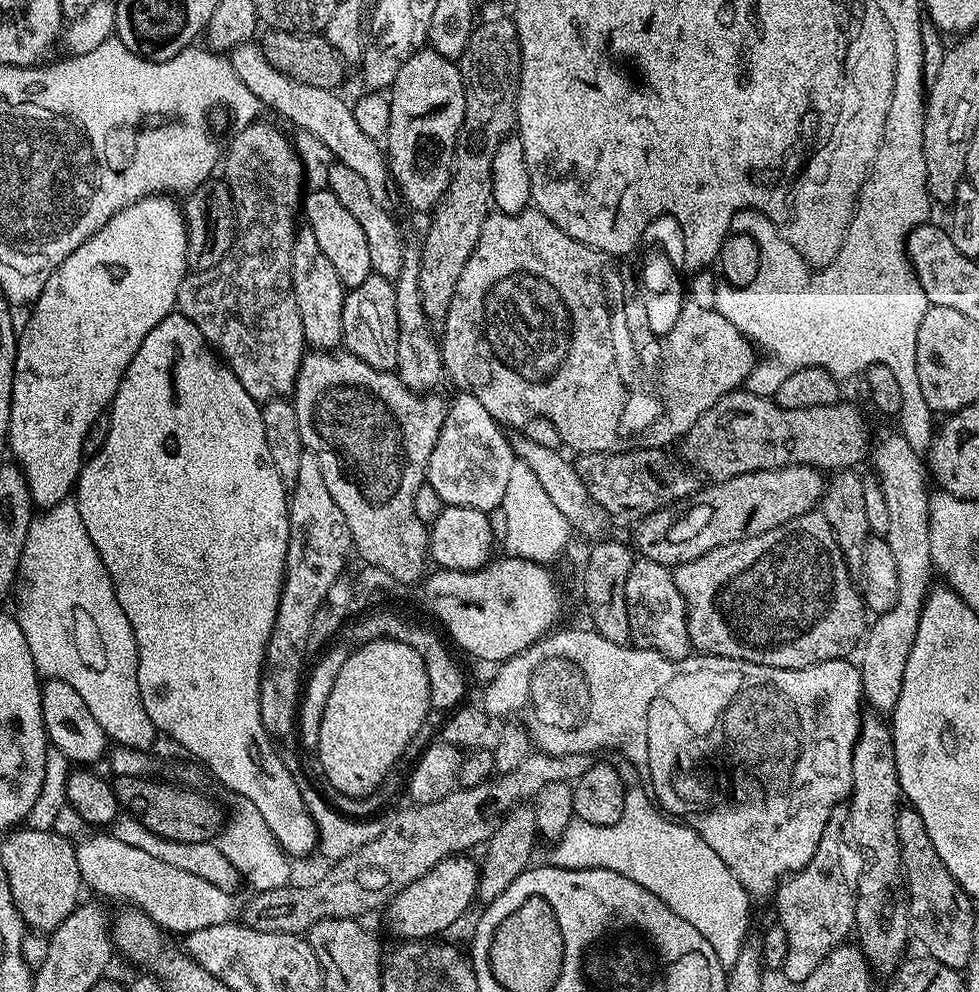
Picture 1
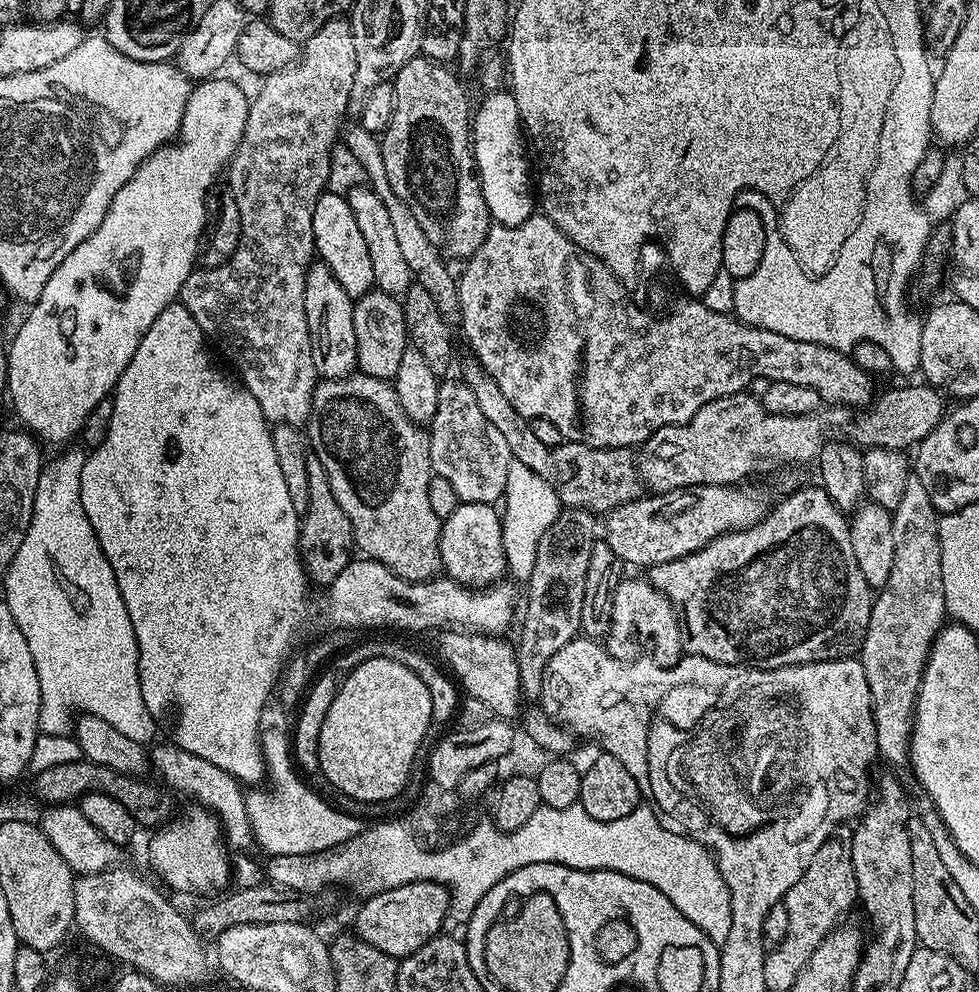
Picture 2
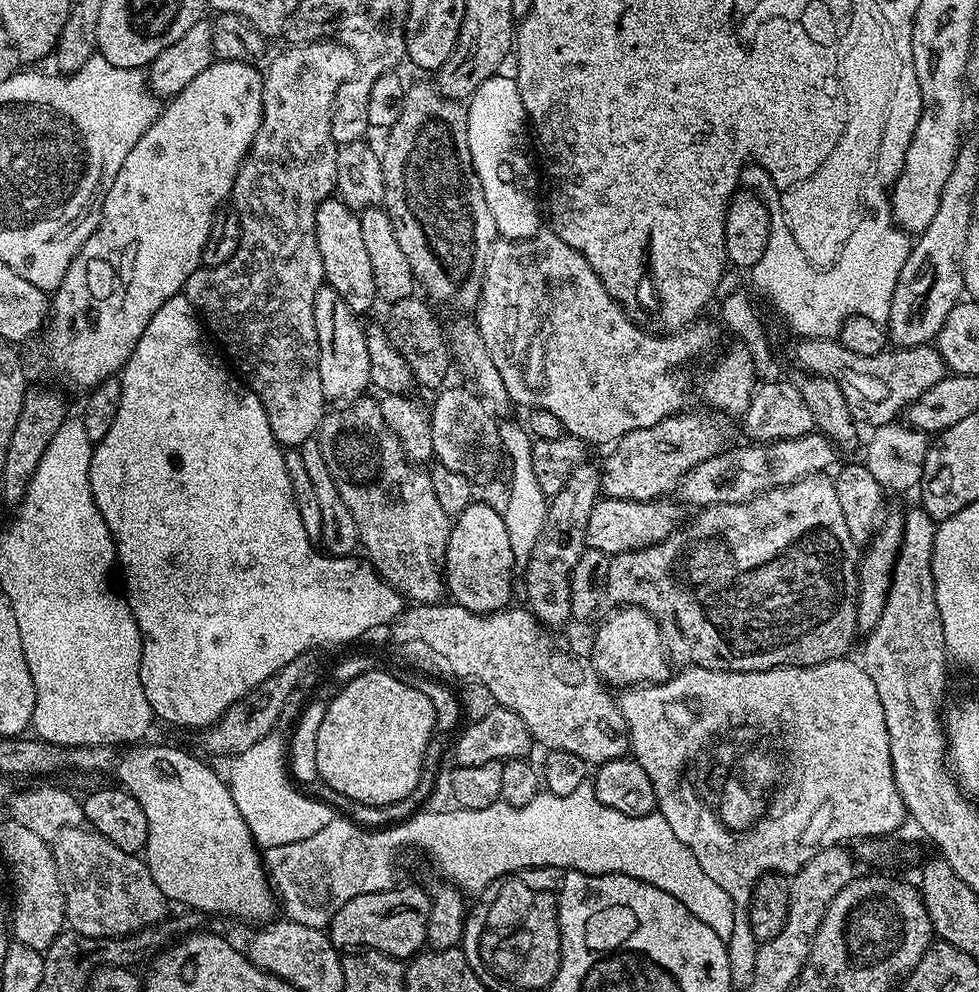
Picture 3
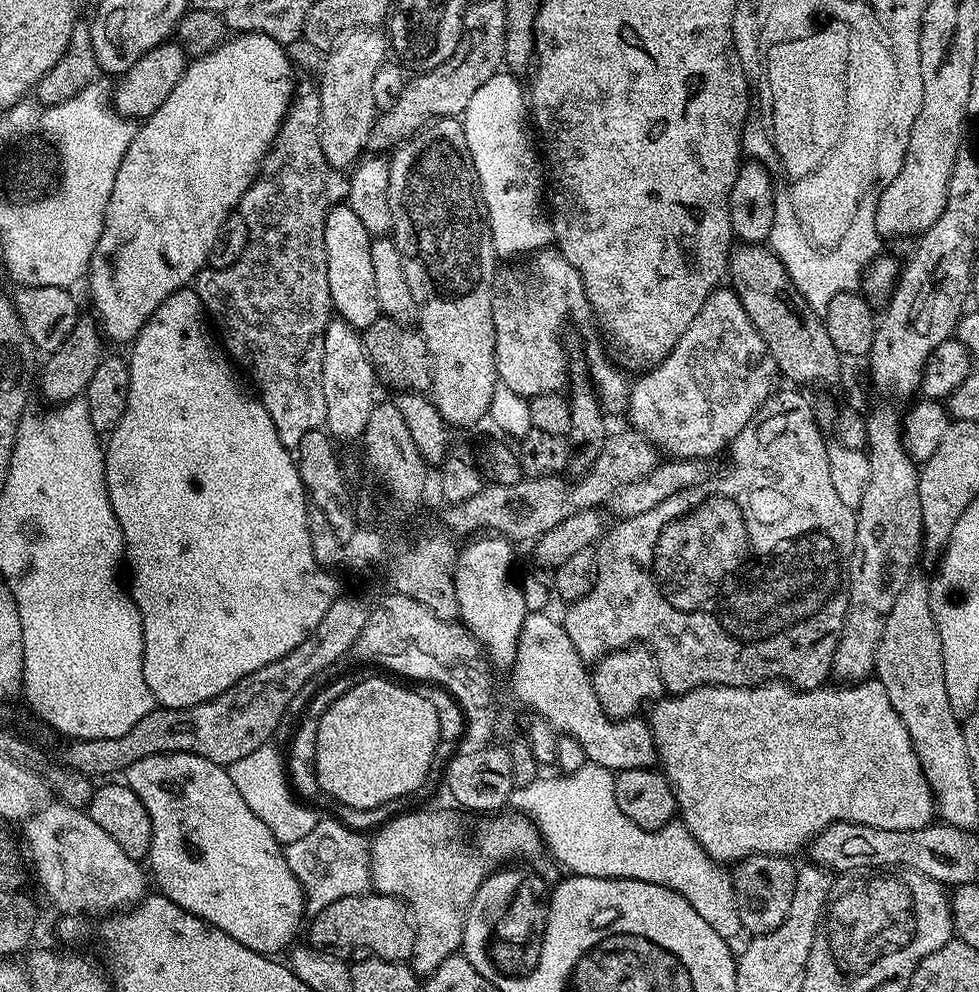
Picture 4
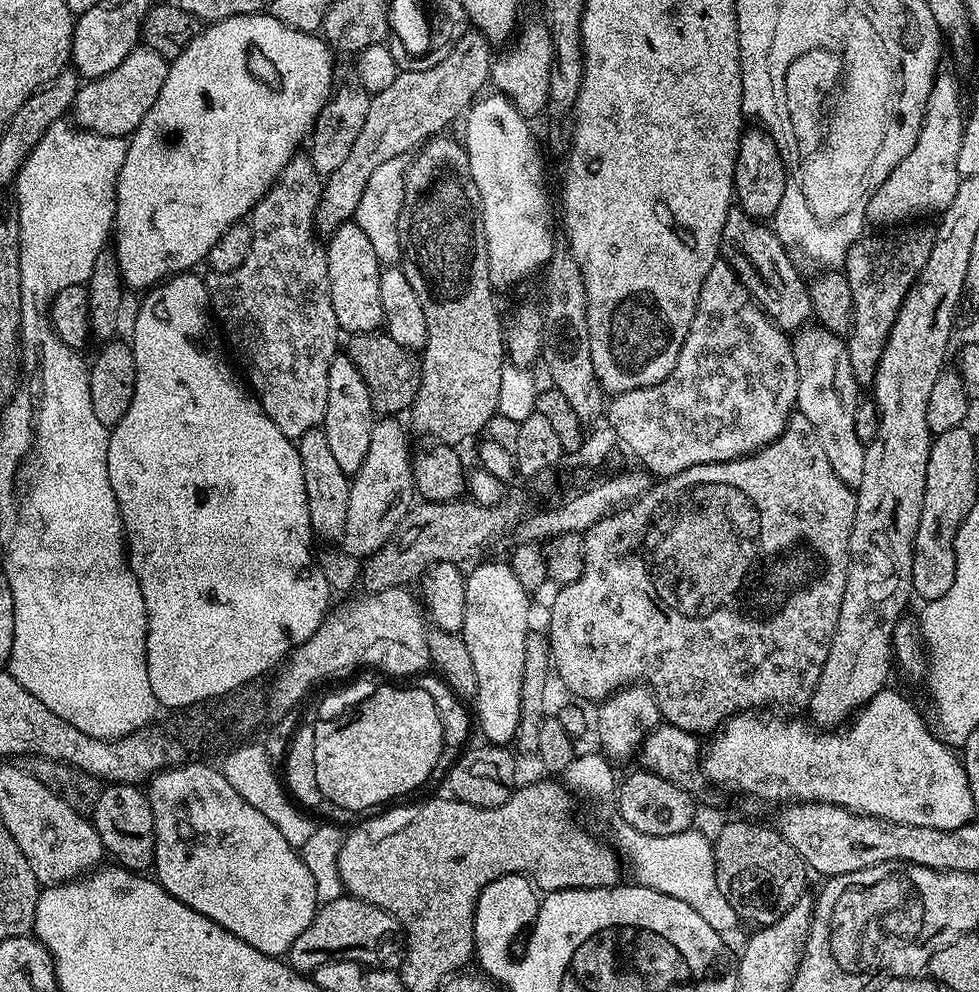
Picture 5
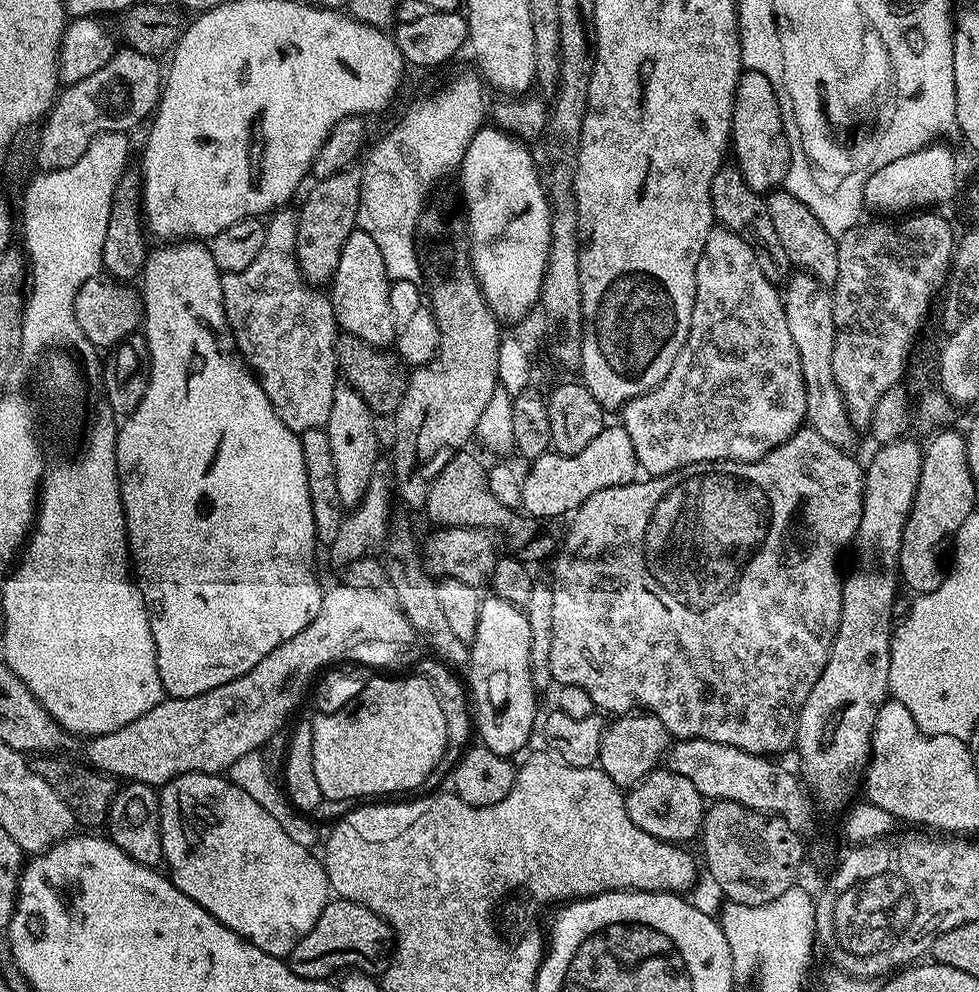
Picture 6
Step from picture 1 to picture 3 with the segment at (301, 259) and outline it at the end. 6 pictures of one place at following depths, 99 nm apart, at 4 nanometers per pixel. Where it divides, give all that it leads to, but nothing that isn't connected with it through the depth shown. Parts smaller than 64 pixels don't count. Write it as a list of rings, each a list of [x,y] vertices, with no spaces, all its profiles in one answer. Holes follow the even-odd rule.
[[[327,286],[314,294],[314,322],[318,334],[318,362],[316,378],[318,392],[322,397],[333,400],[333,405],[347,406],[353,400],[359,400],[369,391],[370,354],[366,350],[368,333],[365,325],[359,324],[358,313],[346,306],[346,301],[338,295],[338,290]]]

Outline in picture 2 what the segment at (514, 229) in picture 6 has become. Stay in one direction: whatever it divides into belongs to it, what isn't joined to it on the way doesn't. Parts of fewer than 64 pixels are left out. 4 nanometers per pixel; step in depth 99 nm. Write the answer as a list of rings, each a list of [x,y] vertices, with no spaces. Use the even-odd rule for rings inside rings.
[[[492,90],[487,93],[488,96],[484,101],[480,104],[480,109],[475,109],[474,115],[470,120],[470,135],[472,138],[472,151],[474,153],[474,159],[476,161],[476,170],[480,177],[480,193],[484,196],[484,201],[486,202],[486,206],[488,207],[488,215],[491,217],[495,223],[505,224],[506,226],[518,226],[522,222],[526,222],[532,217],[534,214],[534,208],[532,208],[532,196],[534,200],[534,180],[530,175],[528,177],[528,164],[530,168],[530,160],[524,157],[524,148],[526,152],[526,133],[520,122],[520,111],[518,110],[518,102],[516,101],[516,97],[512,95],[511,91],[508,90]]]

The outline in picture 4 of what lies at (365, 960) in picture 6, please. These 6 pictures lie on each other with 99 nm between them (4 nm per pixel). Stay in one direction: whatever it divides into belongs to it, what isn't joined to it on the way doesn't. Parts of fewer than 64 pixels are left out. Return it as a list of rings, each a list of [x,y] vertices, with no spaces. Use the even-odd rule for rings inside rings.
[[[369,890],[361,896],[339,898],[338,902],[313,915],[310,922],[307,943],[317,952],[348,958],[351,952],[361,948],[361,953],[383,960],[408,962],[412,959],[416,928],[412,925],[407,904],[396,896],[382,896]]]

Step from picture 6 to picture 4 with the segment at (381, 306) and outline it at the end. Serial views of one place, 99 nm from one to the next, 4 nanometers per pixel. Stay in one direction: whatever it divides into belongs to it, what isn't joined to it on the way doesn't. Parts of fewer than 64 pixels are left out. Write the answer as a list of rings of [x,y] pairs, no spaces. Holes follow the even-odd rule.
[[[344,202],[333,206],[326,214],[324,233],[326,234],[326,278],[330,278],[330,298],[335,315],[357,330],[374,326],[374,322],[382,318],[382,313],[378,306],[378,290],[374,290],[374,266],[370,259],[373,237],[366,230],[366,226],[362,226],[358,214],[354,214],[354,210]]]

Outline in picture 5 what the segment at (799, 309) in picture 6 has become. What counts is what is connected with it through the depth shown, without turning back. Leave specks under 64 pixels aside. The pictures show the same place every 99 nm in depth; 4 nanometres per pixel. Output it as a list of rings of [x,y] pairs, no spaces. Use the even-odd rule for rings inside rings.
[[[812,322],[795,333],[792,340],[792,353],[798,366],[798,398],[796,408],[806,418],[810,418],[810,426],[818,434],[818,442],[822,442],[822,450],[826,450],[826,458],[830,458],[830,466],[834,466],[834,474],[842,482],[850,486],[858,486],[862,482],[862,470],[866,470],[866,445],[855,433],[855,412],[862,401],[861,385],[856,382],[856,375],[850,366],[850,354],[845,337],[835,336],[823,325]]]

